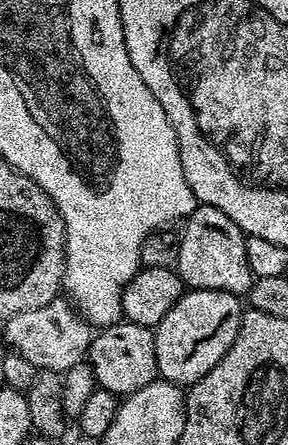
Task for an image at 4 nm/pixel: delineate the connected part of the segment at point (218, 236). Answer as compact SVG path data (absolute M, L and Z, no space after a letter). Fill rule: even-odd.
M202 204L196 205L182 226L177 273L184 283L196 290L224 290L230 294L246 295L251 289L253 275L249 260L245 260L247 238L243 229L233 224L225 212Z

